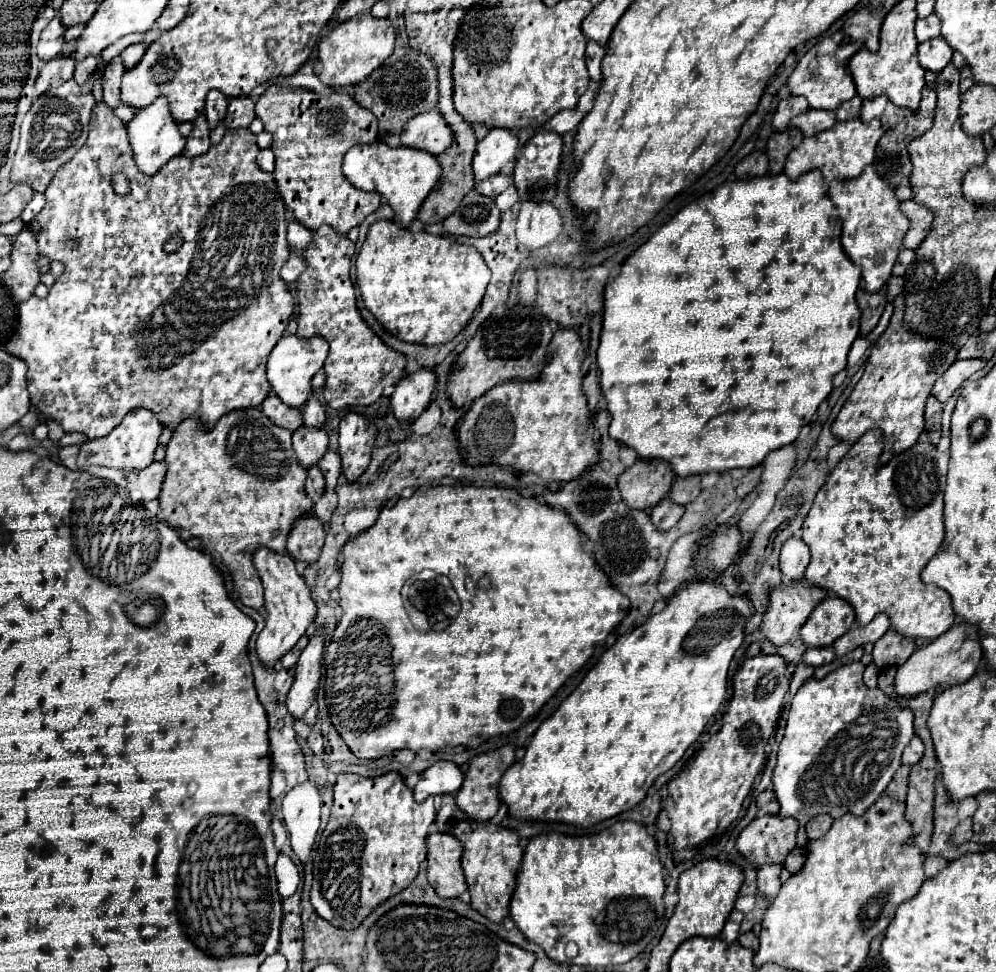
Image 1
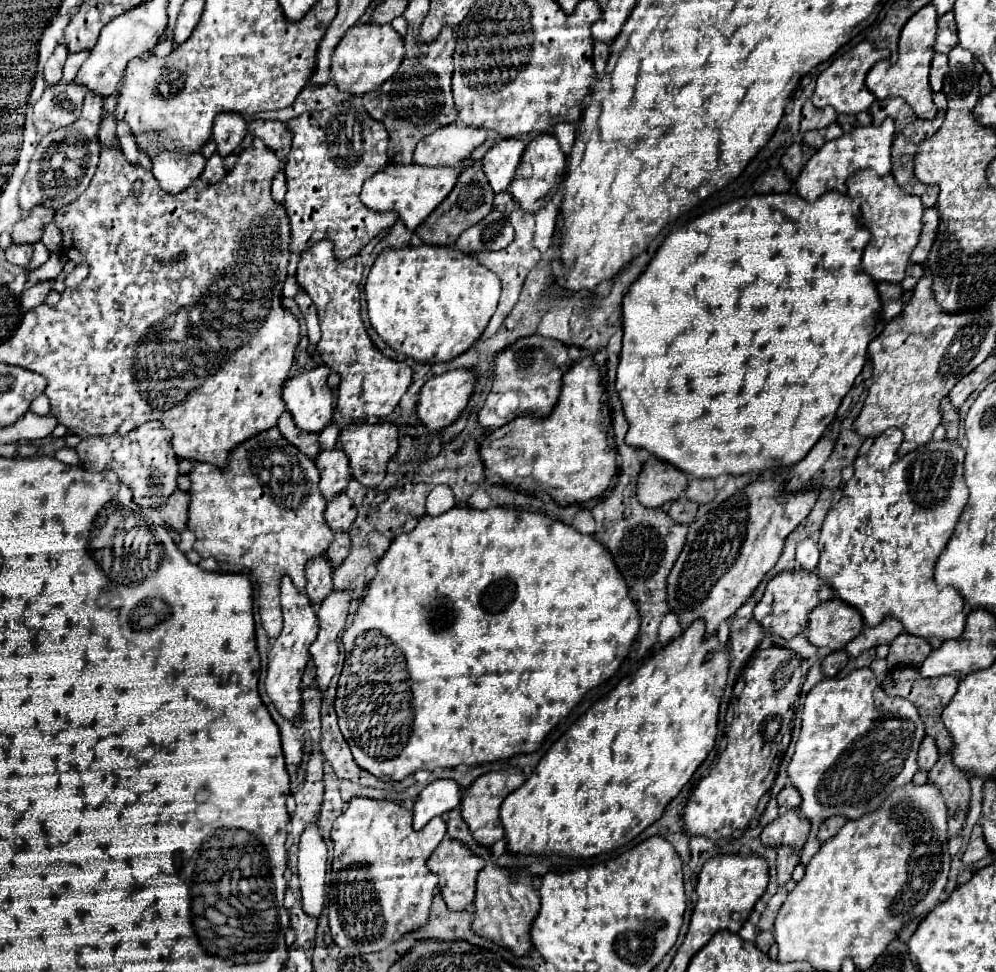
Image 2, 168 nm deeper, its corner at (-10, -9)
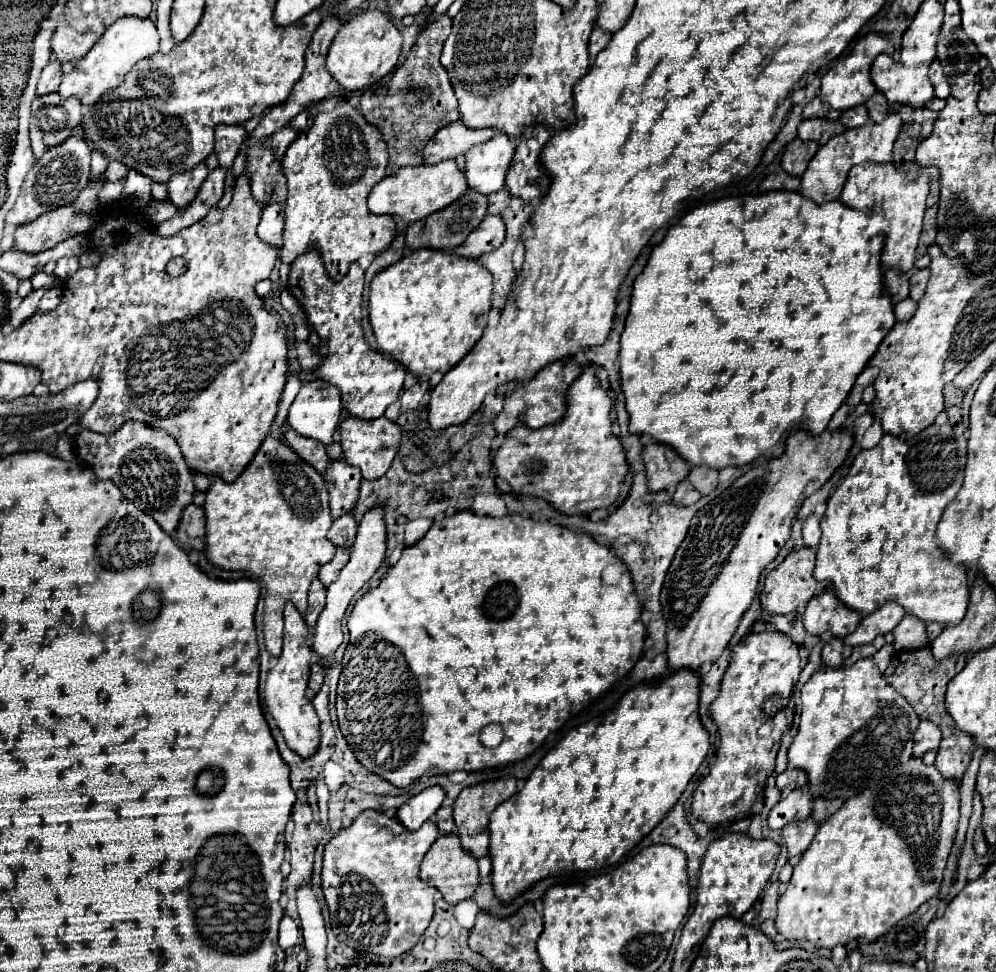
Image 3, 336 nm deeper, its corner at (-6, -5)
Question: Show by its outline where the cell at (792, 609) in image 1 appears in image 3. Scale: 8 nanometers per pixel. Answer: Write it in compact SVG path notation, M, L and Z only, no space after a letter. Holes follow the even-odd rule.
M801 547L797 551L791 551L787 555L787 559L767 575L765 587L761 593L761 607L771 615L789 615L789 613L795 613L799 609L799 605L807 603L815 595L821 595L825 589L829 591L831 589L829 583L815 581L813 567L815 567L815 551L813 549Z

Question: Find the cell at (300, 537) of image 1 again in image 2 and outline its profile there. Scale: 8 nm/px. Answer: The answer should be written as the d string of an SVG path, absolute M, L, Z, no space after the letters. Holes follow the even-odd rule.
M327 557L313 559L313 563L309 563L309 567L305 569L305 575L307 575L305 593L309 595L309 601L313 605L321 605L325 601L325 597L333 591L331 573L333 573L333 569L331 569Z

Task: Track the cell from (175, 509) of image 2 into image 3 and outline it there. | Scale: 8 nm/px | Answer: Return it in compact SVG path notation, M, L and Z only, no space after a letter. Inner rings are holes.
M191 503L181 513L181 523L177 525L177 531L173 533L173 537L185 549L199 549L201 551L201 549L205 549L203 535L205 535L205 515L203 515L203 509Z

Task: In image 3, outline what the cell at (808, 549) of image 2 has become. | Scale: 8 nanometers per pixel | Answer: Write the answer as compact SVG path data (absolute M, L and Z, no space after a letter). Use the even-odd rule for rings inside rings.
M809 515L805 519L805 525L803 525L803 545L815 549L819 545L819 537L821 537L819 517L817 515Z

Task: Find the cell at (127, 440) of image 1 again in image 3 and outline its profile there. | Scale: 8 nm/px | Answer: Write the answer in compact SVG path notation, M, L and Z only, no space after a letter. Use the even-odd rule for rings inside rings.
M131 419L109 435L99 435L83 429L77 435L75 443L79 457L93 469L97 479L111 479L121 489L121 493L131 499L141 511L151 515L163 531L175 531L181 509L191 503L195 487L191 469L181 457L181 449L165 429L155 429Z

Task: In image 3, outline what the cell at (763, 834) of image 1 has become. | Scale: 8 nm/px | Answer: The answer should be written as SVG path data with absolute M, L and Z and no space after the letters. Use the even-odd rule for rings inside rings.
M795 789L785 793L785 797L771 809L767 825L769 829L783 829L789 823L803 821L811 815L811 795L809 789Z

